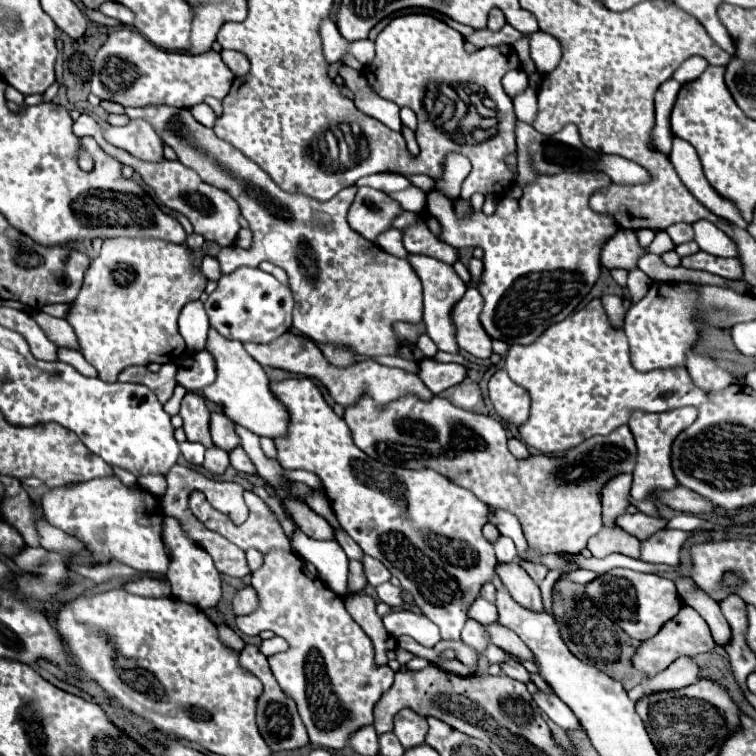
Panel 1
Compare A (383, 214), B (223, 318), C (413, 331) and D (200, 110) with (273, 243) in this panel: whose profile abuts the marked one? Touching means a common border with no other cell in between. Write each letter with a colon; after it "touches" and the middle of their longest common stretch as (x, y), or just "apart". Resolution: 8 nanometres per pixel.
A: touches (349, 223)
B: touches (294, 303)
C: touches (403, 321)
D: touches (198, 120)

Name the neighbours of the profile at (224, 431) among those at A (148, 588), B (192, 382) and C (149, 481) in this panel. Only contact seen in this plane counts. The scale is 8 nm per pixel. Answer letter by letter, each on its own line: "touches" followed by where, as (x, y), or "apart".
A: apart
B: apart
C: apart

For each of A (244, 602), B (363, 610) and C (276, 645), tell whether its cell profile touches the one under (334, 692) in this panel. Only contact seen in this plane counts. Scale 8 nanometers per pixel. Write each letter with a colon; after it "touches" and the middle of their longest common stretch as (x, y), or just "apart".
A: touches (257, 603)
B: touches (364, 631)
C: touches (284, 650)

